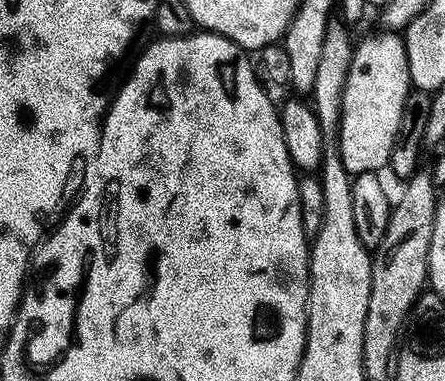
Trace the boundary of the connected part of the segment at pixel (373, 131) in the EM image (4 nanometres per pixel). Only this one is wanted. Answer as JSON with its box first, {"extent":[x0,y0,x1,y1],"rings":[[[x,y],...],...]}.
{"extent":[337,30,412,176],"rings":[[[380,30],[380,35],[371,35],[368,39],[358,40],[347,73],[347,83],[343,87],[342,115],[339,119],[337,154],[340,161],[352,176],[364,175],[367,171],[378,172],[379,167],[386,168],[391,158],[396,139],[399,138],[399,127],[402,124],[403,112],[407,98],[412,94],[411,74],[407,64],[407,44],[399,39],[394,30]]]}

